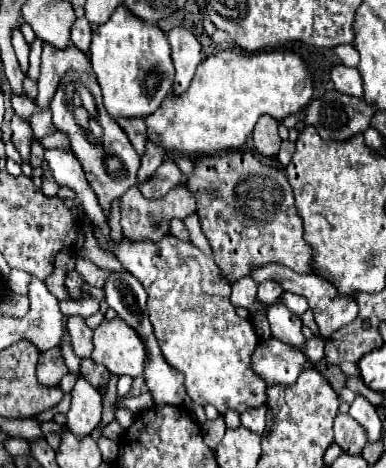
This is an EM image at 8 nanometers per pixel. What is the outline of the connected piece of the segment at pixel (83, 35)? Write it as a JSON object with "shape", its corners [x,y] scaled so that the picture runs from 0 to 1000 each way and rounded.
{"shape":[[[199,38],[194,51],[184,56],[184,90],[189,98],[199,98],[205,107],[231,107],[236,94],[236,56],[220,38]]]}

